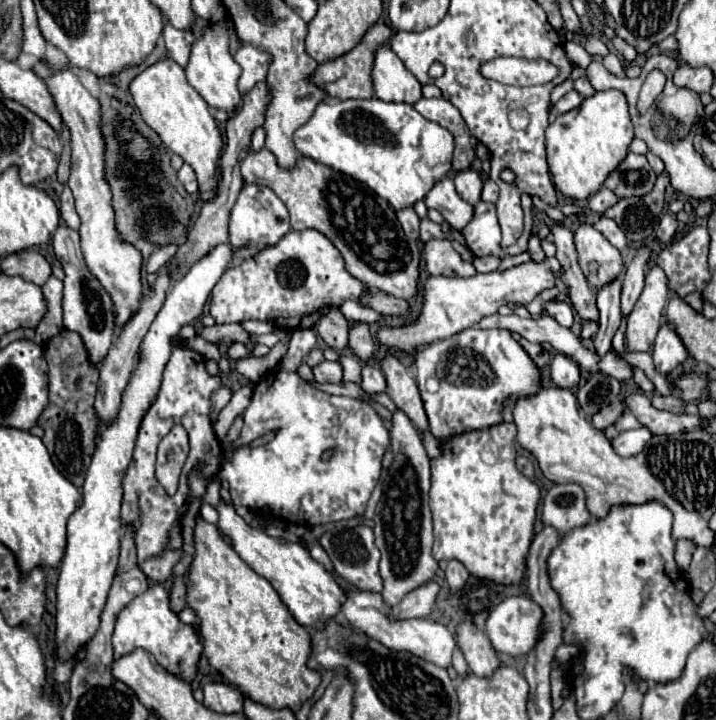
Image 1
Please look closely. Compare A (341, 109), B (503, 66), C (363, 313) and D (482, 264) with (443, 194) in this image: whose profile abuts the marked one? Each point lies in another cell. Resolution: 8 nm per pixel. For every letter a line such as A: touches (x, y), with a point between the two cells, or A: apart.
A: touches (434, 183)
B: apart
C: apart
D: apart

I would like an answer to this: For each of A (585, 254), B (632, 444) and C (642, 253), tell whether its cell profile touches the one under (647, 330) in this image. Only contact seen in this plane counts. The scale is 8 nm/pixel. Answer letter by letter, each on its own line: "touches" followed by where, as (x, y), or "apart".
A: apart
B: apart
C: touches (641, 292)

